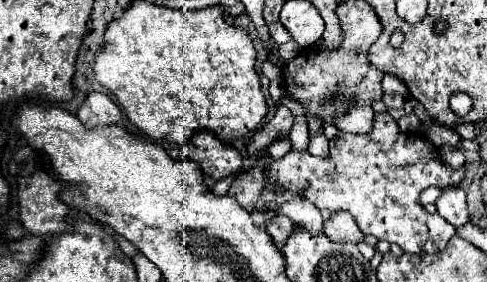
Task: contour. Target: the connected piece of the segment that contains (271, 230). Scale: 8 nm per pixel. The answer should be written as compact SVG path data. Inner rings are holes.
M277 215L269 225L267 225L267 233L271 235L271 239L275 241L277 249L281 249L285 245L285 241L289 239L289 235L297 229L297 225L285 217L285 215Z

